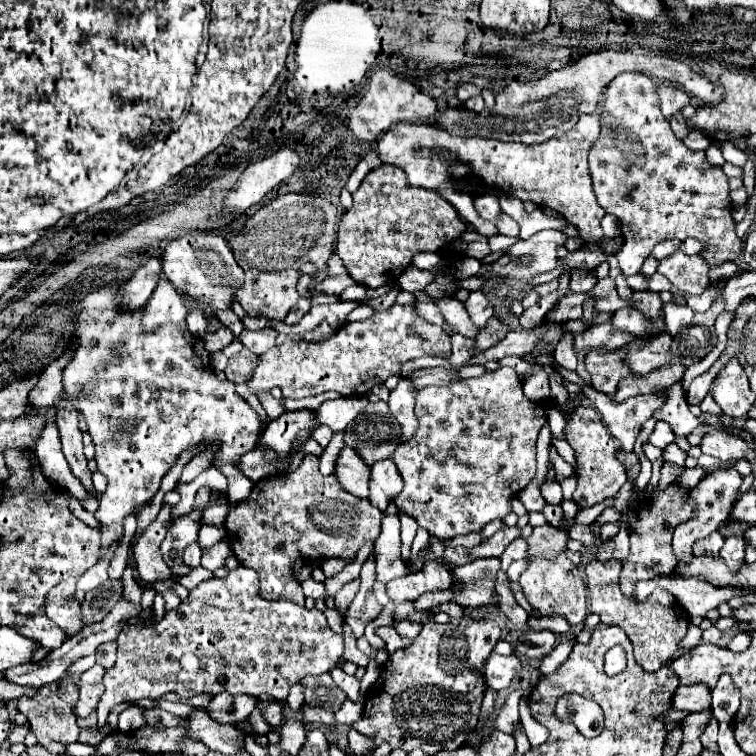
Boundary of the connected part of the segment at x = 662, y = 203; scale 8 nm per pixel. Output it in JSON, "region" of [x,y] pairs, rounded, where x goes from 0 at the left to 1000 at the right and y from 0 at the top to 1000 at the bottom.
{"region":[[[823,97],[807,107],[796,144],[796,173],[780,197],[778,218],[791,269],[820,290],[825,324],[817,329],[815,343],[820,348],[823,364],[844,361],[862,327],[881,316],[905,319],[915,313],[929,319],[931,327],[923,337],[934,345],[937,353],[971,345],[981,335],[981,316],[976,316],[974,295],[968,292],[968,266],[960,229],[952,221],[939,218],[931,200],[910,197],[889,176],[886,163],[878,157],[873,144],[870,115],[860,102],[849,97]]]}

